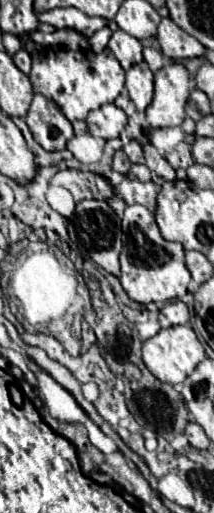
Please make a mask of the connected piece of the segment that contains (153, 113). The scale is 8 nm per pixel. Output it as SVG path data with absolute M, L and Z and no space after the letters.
M179 62L163 66L155 72L153 102L145 110L149 128L181 126L185 118L185 102L189 98L189 74Z

